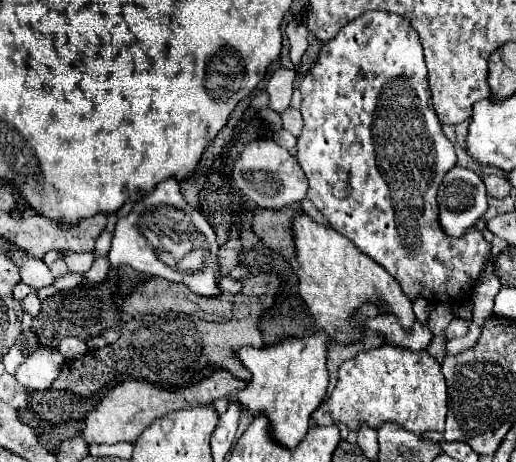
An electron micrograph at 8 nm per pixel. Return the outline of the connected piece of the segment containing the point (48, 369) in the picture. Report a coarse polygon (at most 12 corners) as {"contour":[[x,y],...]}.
{"contour":[[42,347],[16,369],[26,389],[52,387],[64,357]]}

